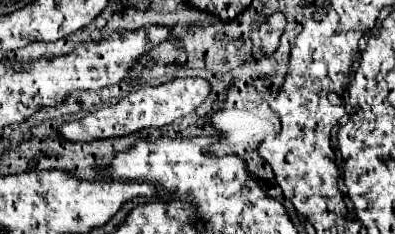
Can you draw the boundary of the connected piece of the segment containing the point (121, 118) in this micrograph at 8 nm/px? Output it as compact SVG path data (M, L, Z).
M199 77L197 79L173 79L173 81L157 85L157 87L145 87L141 91L129 93L119 103L115 103L107 109L93 111L79 121L71 121L71 123L63 125L61 133L69 141L95 141L95 139L131 135L131 133L147 129L147 127L157 129L157 127L173 123L175 119L197 109L197 105L201 105L207 99L209 91L211 91L211 87L205 79L199 79Z

